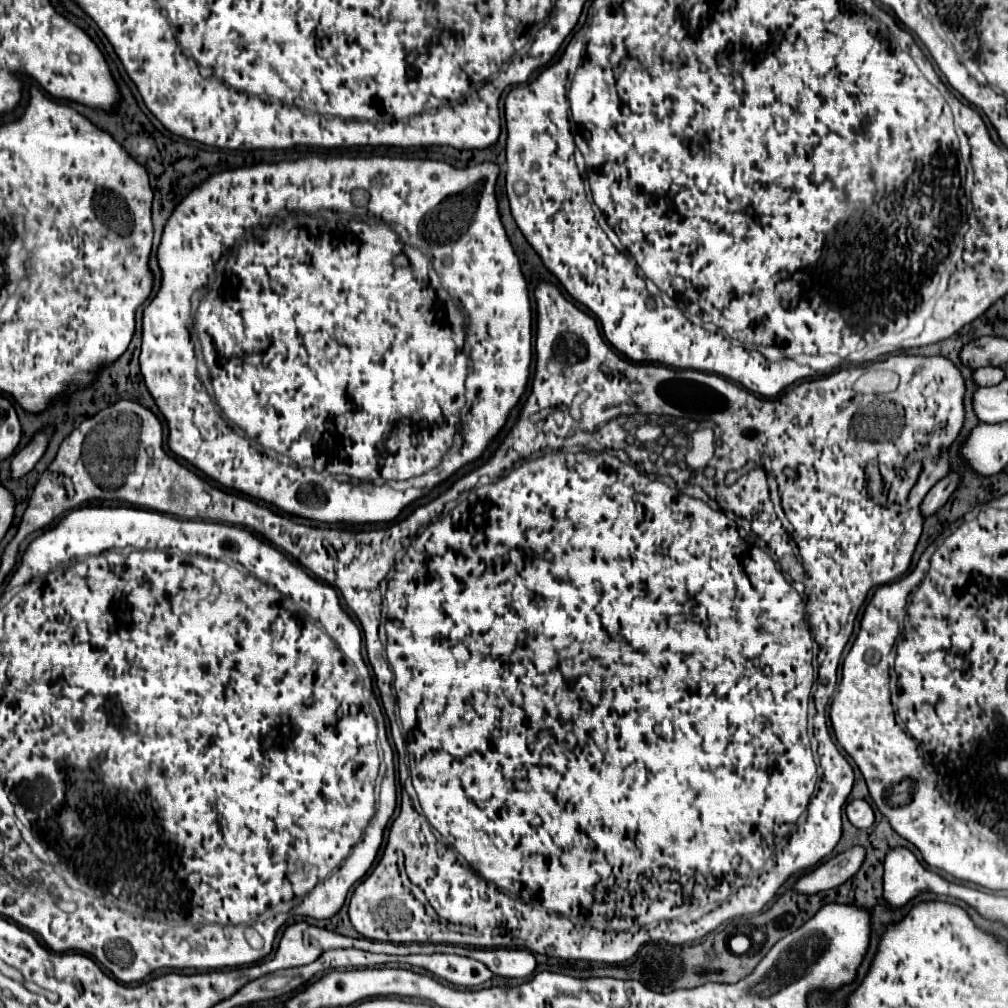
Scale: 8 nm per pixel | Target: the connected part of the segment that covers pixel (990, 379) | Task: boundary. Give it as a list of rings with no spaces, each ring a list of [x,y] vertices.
[[[984,367],[984,369],[976,369],[972,373],[972,379],[978,387],[986,387],[986,385],[996,385],[1000,381],[1004,381],[1004,371],[1000,367]]]

